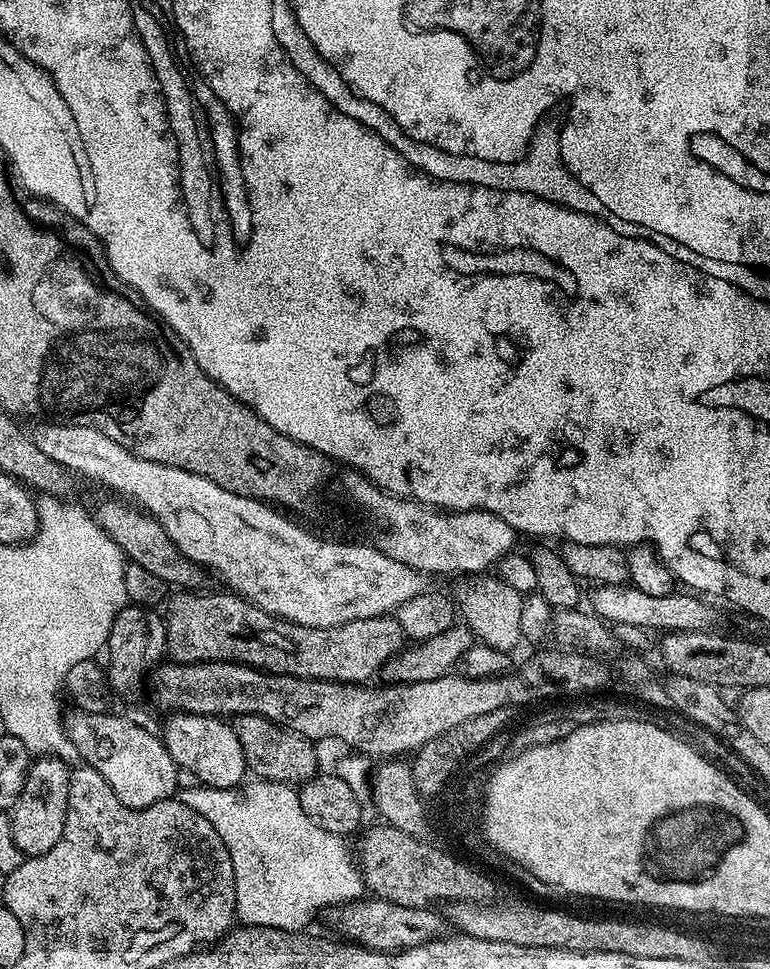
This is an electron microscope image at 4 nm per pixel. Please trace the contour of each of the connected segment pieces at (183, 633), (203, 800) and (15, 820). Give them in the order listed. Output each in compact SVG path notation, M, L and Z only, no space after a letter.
M184 590L179 594L173 595L167 601L166 623L168 626L168 646L166 649L167 655L171 657L177 664L205 664L206 662L230 662L231 664L245 664L251 668L260 668L264 672L273 672L279 676L297 676L298 678L310 678L311 680L333 680L339 684L358 684L363 685L372 675L379 673L384 665L405 647L406 637L400 623L391 615L386 616L371 616L370 618L362 618L354 622L346 622L338 626L330 626L329 628L315 628L314 626L302 626L301 624L292 624L288 620L283 620L280 616L272 616L266 610L262 610L258 606L254 606L249 600L244 597L233 594L231 591L223 590L224 592L212 592L209 596L199 596L201 593L196 590Z
M255 781L244 794L239 789L216 788L193 784L177 791L176 799L211 823L230 853L234 869L235 908L237 921L245 927L301 931L310 918L322 908L352 903L365 893L355 855L348 842L315 825L302 809L299 791L289 784Z
M36 758L28 765L22 794L10 810L14 846L26 858L41 856L46 854L46 850L54 850L58 838L62 838L68 809L69 771L69 765L55 758Z

